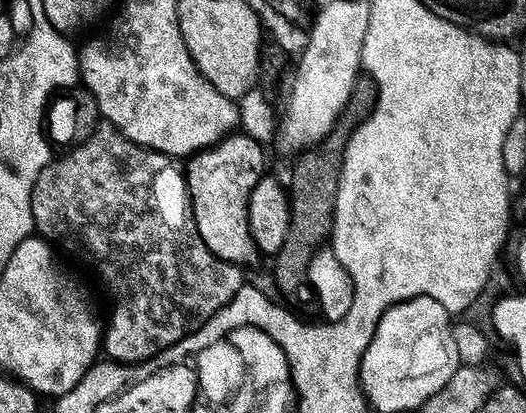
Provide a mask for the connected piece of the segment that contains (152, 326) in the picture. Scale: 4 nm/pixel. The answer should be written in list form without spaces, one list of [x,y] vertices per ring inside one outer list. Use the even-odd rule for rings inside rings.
[[[106,122],[100,123],[94,134],[85,142],[76,144],[59,155],[49,161],[45,170],[41,170],[41,174],[37,174],[37,182],[31,191],[31,209],[35,219],[34,231],[48,242],[60,240],[61,243],[68,244],[73,251],[88,256],[95,263],[95,268],[99,271],[108,294],[115,299],[115,305],[111,308],[111,317],[105,320],[105,327],[102,329],[101,347],[104,353],[108,352],[106,355],[112,361],[135,366],[138,360],[153,359],[158,352],[173,347],[178,340],[185,339],[190,332],[195,332],[198,328],[200,331],[207,321],[212,320],[237,294],[238,288],[245,282],[244,269],[240,265],[227,264],[221,258],[217,258],[207,249],[205,242],[201,242],[201,234],[197,234],[197,222],[193,218],[191,209],[191,195],[187,193],[187,177],[184,169],[180,165],[178,168],[175,165],[178,163],[172,157],[166,156],[164,152],[154,152],[152,148],[143,148],[133,143],[128,136],[122,136],[112,124]]]

